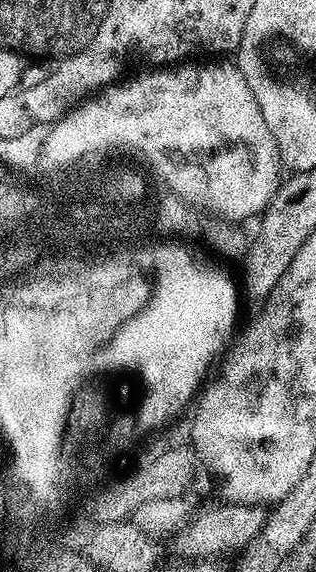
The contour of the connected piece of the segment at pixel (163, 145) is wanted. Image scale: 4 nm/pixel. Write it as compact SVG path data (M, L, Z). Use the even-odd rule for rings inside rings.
M199 63L143 71L140 77L132 81L120 80L80 101L73 109L72 116L63 114L52 124L49 139L42 150L42 160L60 167L88 150L143 149L155 166L171 176L172 184L189 193L191 201L212 204L212 213L225 217L228 222L243 223L246 217L258 218L281 184L277 139L273 139L265 124L261 107L257 107L257 99L253 99L253 91L249 91L249 83L245 83L245 75L241 75L238 64L195 64Z

